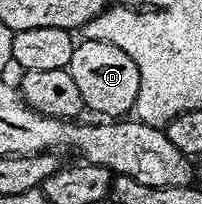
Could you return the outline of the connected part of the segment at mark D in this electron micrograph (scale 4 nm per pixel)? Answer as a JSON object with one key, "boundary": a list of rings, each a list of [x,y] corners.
{"boundary":[[[85,38],[77,41],[74,56],[70,56],[67,71],[74,80],[85,107],[89,111],[92,109],[94,113],[100,114],[96,116],[103,116],[108,120],[120,120],[127,115],[124,114],[127,110],[129,113],[135,107],[138,100],[138,88],[140,87],[140,73],[138,72],[138,64],[134,64],[134,60],[130,60],[130,56],[126,56],[126,52],[122,52],[122,48],[114,48],[114,44],[106,44],[102,40]]]}

